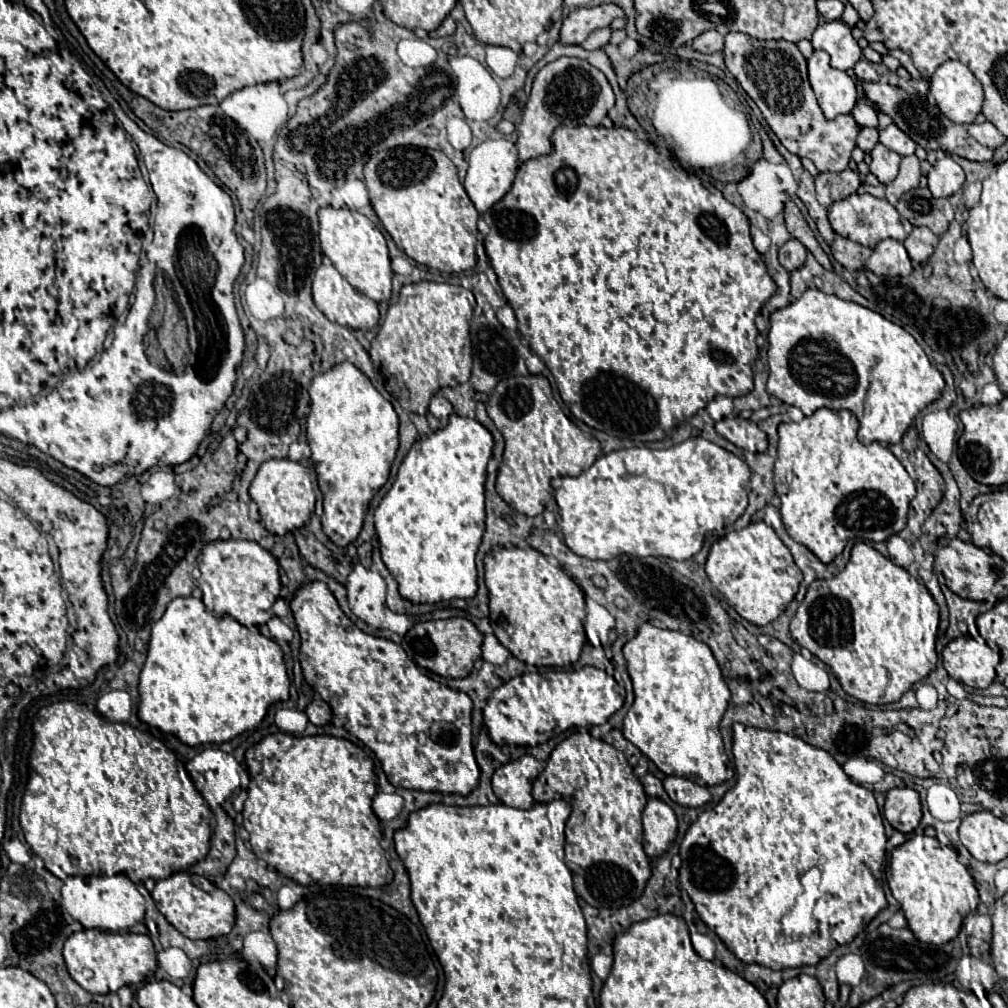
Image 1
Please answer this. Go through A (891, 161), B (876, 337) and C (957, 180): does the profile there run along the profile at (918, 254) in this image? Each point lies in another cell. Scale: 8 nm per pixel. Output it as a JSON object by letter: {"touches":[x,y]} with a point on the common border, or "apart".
{"A":"apart","B":"apart","C":"apart"}

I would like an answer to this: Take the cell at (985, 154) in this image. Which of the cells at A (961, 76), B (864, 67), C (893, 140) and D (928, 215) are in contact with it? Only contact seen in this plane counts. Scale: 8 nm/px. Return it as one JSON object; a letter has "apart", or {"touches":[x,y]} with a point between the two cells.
{"A":{"touches":[948,117]},"B":{"touches":[870,80]},"C":{"touches":[905,133]},"D":"apart"}

